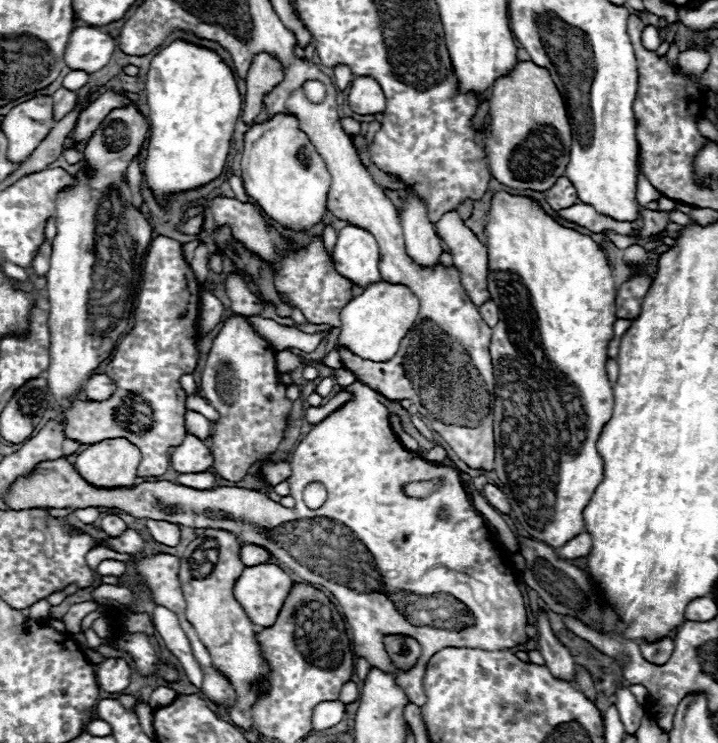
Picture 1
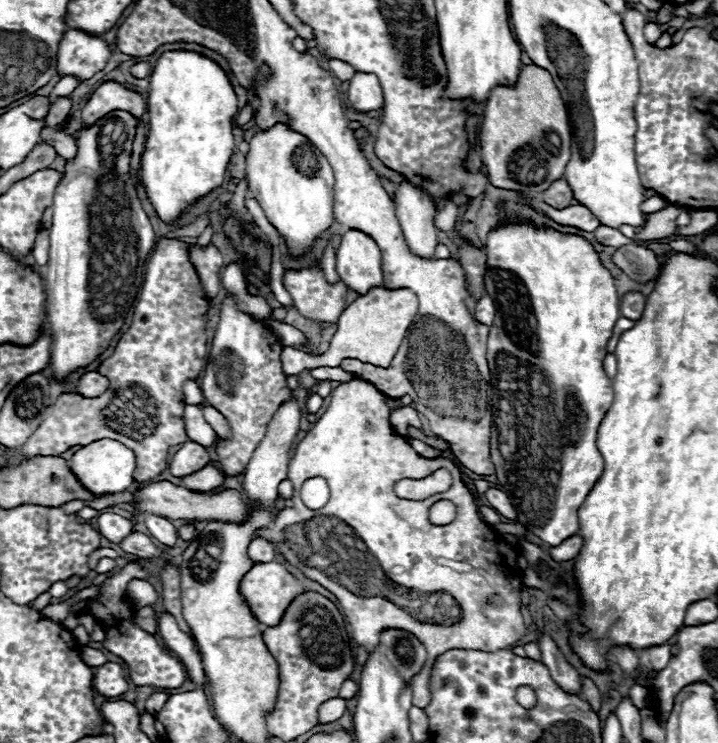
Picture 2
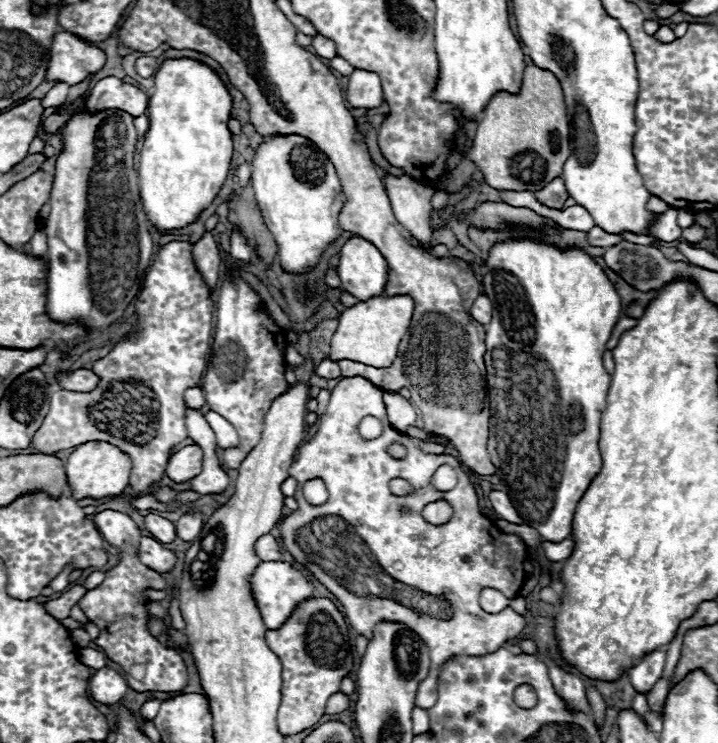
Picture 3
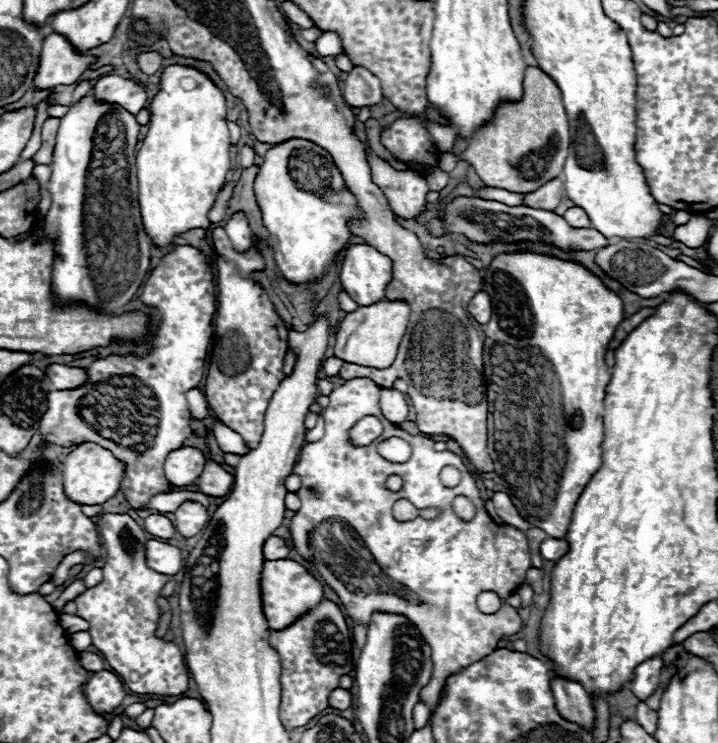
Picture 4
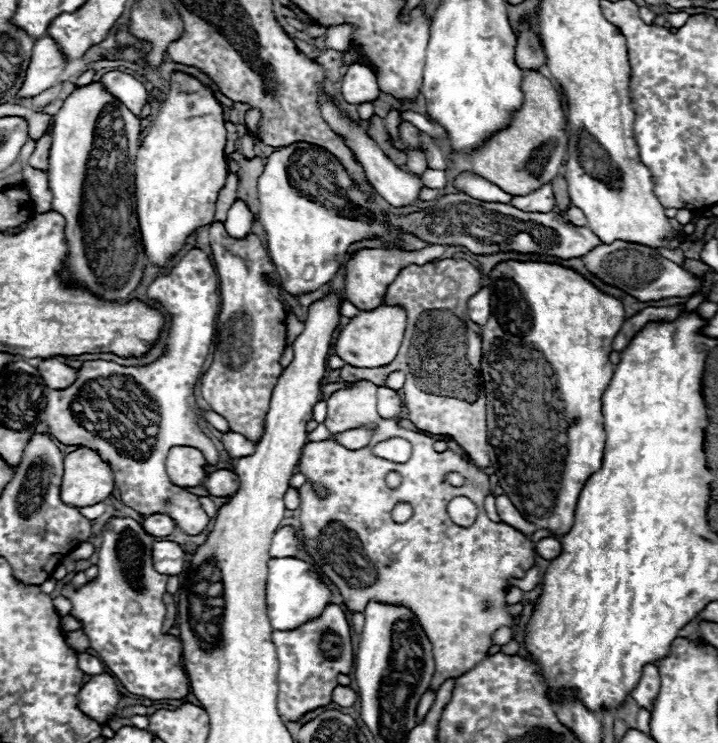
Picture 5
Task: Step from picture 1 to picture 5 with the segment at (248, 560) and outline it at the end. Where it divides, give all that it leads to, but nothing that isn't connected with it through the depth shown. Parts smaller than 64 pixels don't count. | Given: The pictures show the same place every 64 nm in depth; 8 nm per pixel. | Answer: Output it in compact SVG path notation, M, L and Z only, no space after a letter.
M282 526L278 532L274 532L272 544L270 544L270 556L294 556L300 550L302 542L298 538L298 532L294 526Z

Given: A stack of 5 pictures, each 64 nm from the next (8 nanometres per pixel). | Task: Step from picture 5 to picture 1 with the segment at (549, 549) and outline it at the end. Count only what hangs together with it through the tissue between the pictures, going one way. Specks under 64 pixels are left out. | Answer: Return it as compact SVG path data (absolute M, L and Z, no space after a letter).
M582 532L582 534L578 534L576 538L568 540L564 546L560 546L560 548L556 550L556 554L558 554L558 558L562 558L562 560L582 558L582 556L586 556L586 554L590 552L590 546L592 546L590 536L588 536L586 532Z

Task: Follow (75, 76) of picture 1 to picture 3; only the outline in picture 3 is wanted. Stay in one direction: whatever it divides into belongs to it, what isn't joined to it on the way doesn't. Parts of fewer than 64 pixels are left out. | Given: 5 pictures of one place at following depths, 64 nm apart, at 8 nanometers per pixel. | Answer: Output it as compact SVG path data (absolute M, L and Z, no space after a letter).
M54 84L54 88L42 98L42 106L48 108L48 106L60 106L60 104L64 104L68 88L70 88L68 84Z

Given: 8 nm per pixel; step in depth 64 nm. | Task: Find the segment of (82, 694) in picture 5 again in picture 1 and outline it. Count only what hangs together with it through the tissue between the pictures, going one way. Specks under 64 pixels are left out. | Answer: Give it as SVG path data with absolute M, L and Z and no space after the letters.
M108 658L96 666L96 682L98 682L100 690L110 692L110 694L124 692L130 684L130 674L132 674L132 670L126 664L126 660Z

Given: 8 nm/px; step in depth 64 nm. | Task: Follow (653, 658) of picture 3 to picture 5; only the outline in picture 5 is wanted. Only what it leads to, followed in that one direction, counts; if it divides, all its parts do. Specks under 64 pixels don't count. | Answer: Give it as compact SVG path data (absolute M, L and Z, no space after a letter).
M648 664L642 670L642 678L640 678L638 686L632 690L632 698L636 700L636 704L640 708L652 710L654 702L656 702L656 696L658 696L658 690L660 690L658 668L654 664Z

